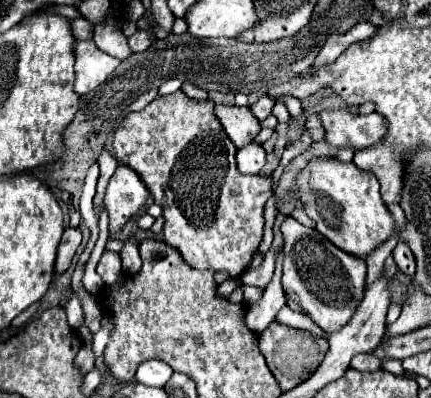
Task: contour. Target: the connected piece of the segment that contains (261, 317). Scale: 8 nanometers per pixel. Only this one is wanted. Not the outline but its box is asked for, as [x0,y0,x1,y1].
[245,254,285,334]

